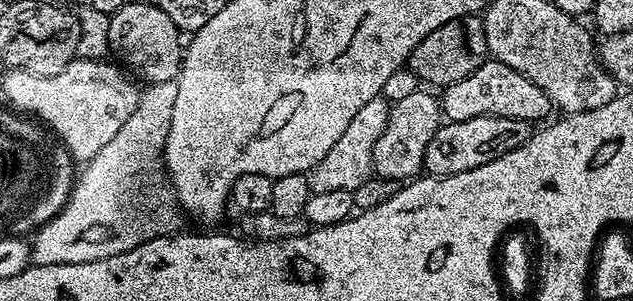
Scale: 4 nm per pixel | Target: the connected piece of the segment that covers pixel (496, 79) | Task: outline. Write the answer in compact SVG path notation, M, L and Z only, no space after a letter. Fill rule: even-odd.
M494 59L484 61L481 67L477 67L477 71L473 71L473 75L465 75L465 79L446 86L441 93L441 108L447 121L504 117L528 123L543 123L553 113L549 95L545 95L537 83L525 79L525 75L513 71L513 67L505 67L505 63Z

